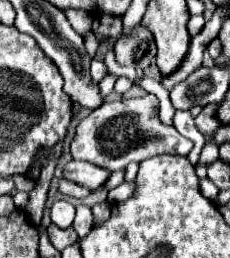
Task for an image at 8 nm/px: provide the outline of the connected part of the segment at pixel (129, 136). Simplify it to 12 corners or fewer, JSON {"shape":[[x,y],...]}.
{"shape":[[159,101],[103,103],[71,157],[121,171],[155,155],[189,155],[191,139],[159,119]]}

